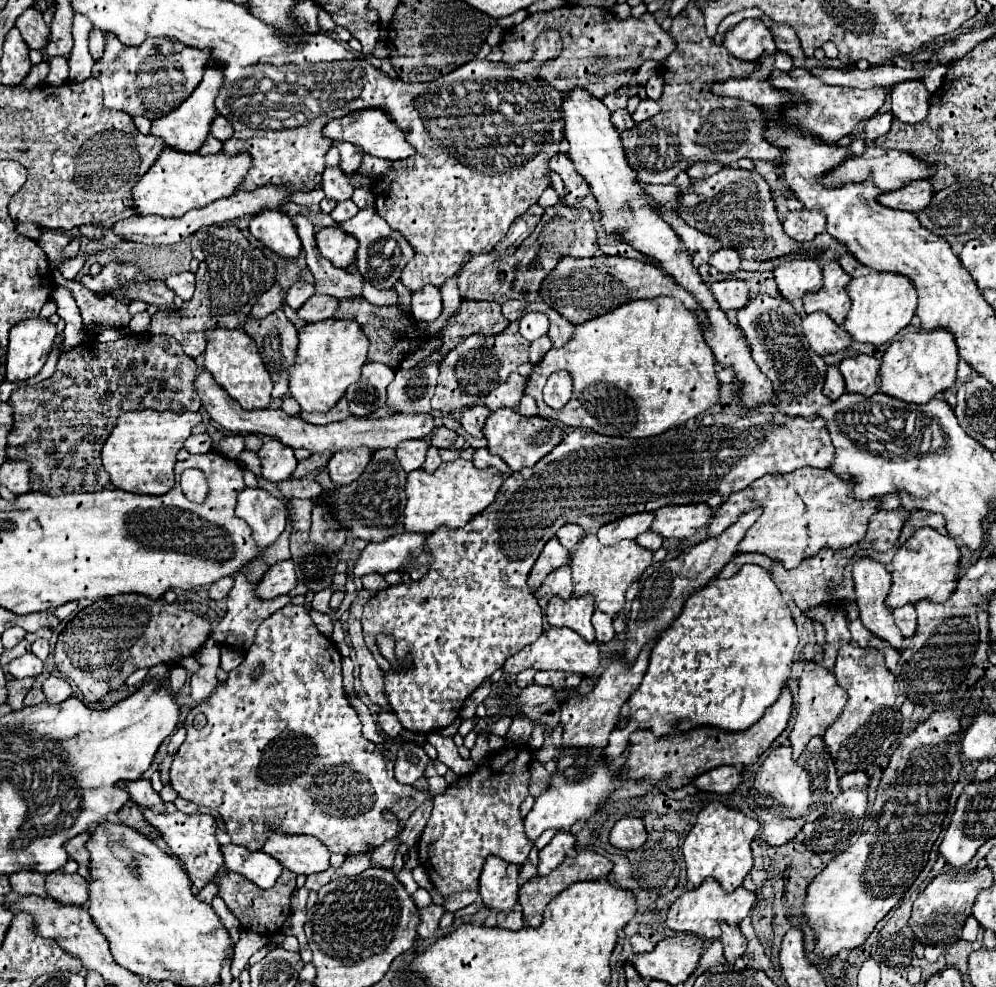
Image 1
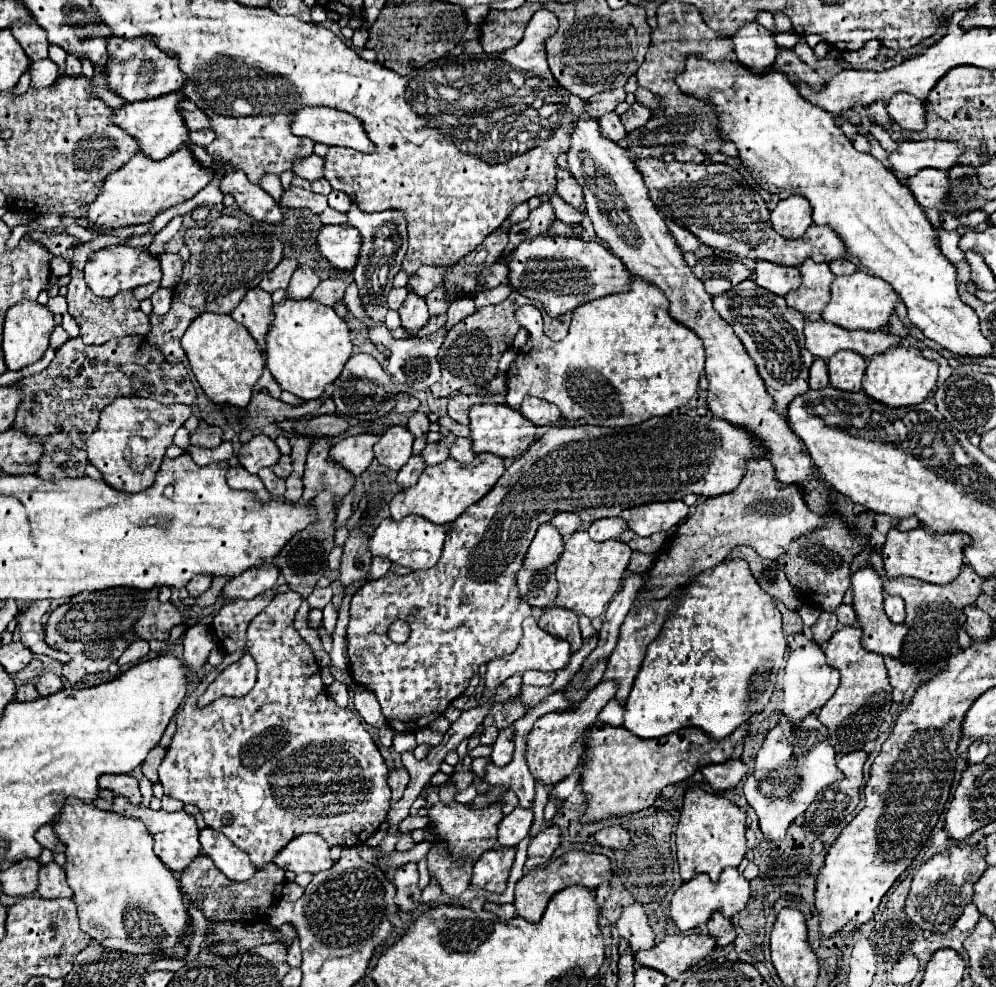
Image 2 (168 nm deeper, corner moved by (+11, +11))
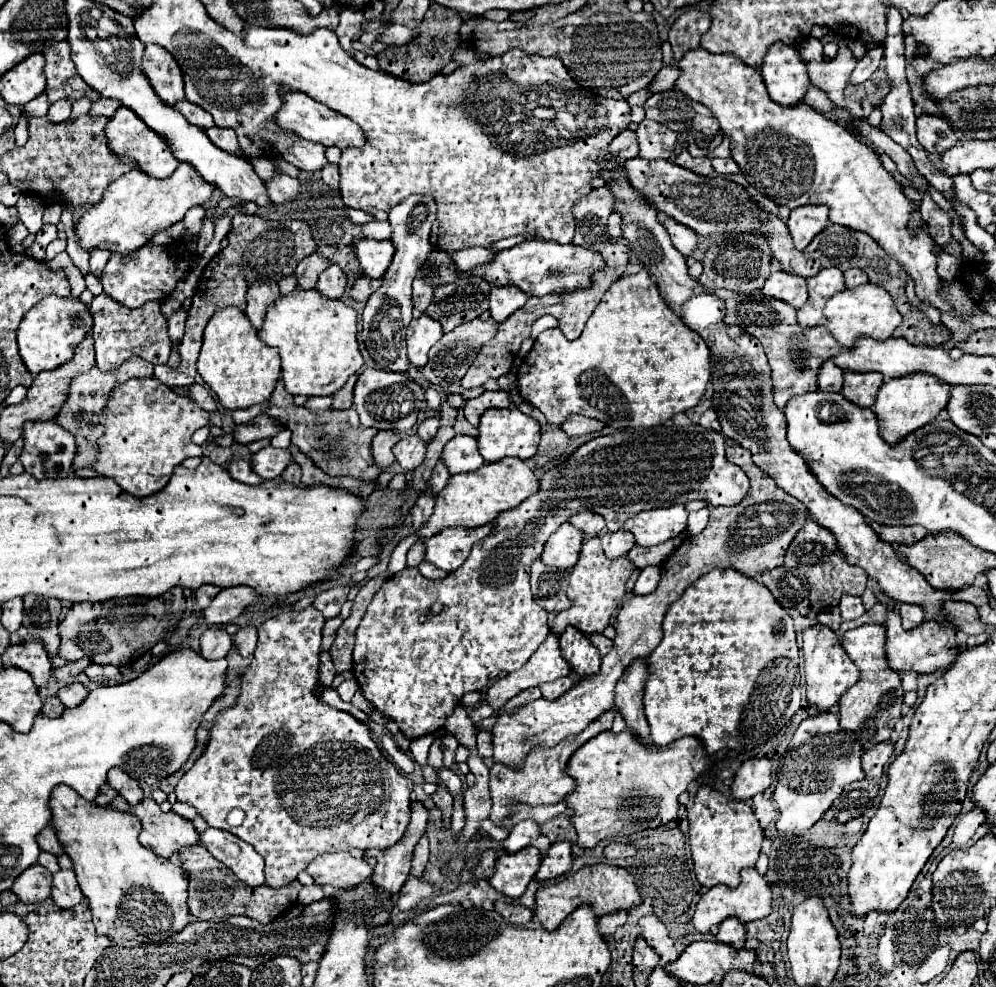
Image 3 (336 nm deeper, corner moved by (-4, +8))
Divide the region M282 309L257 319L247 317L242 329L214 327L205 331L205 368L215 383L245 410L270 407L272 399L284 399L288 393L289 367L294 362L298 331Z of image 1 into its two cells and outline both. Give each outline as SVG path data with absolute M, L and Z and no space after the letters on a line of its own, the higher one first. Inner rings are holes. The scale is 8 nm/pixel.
M282 309L268 314L264 318L257 319L247 317L243 323L244 332L255 340L257 349L263 359L269 375L273 381L272 399L284 399L288 393L289 367L294 362L297 345L299 344L298 331L294 324L288 320Z
M214 327L205 331L206 350L204 350L205 368L215 383L245 410L270 407L272 401L273 381L260 356L255 340L243 329L228 330Z

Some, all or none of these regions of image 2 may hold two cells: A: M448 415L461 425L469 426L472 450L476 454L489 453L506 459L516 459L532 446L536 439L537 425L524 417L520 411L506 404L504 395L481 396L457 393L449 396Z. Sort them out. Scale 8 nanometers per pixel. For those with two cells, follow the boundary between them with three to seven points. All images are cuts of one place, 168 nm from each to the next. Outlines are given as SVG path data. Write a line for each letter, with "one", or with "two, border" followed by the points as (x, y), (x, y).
A: two, border (505, 404), (488, 401), (474, 404), (468, 410), (469, 425)

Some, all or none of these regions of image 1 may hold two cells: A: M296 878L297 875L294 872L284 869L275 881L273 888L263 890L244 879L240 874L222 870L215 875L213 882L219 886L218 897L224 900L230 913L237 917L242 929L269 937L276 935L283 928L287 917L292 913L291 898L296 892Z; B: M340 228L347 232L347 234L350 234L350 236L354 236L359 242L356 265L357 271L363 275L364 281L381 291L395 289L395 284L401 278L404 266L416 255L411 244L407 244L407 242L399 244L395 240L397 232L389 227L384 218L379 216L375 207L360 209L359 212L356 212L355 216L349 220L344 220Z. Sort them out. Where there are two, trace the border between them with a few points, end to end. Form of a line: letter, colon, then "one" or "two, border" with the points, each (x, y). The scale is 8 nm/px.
A: one
B: one

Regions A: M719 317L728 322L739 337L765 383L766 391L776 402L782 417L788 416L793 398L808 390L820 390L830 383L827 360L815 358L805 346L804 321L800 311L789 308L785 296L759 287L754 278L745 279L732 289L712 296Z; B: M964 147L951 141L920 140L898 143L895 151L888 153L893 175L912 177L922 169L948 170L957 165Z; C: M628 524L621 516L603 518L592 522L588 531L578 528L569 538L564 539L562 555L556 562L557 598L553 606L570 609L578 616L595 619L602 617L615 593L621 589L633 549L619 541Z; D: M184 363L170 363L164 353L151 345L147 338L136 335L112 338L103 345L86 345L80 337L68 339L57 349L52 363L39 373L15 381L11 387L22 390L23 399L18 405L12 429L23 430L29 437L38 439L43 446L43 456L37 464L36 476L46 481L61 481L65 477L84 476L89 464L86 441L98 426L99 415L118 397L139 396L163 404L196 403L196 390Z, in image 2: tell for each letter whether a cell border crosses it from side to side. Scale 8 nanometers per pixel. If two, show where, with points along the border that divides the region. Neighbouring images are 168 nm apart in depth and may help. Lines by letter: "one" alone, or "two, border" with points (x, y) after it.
A: two, border (814, 357), (808, 371), (808, 385), (810, 388)
B: one
C: two, border (587, 531), (594, 540), (618, 539)
D: one

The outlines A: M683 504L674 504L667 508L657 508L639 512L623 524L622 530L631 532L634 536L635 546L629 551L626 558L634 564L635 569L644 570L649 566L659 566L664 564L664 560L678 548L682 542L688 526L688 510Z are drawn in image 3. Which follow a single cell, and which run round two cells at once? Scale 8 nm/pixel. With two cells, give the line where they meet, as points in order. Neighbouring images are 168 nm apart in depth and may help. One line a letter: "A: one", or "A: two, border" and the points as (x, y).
A: two, border (682, 535), (679, 534), (655, 545), (635, 545)

